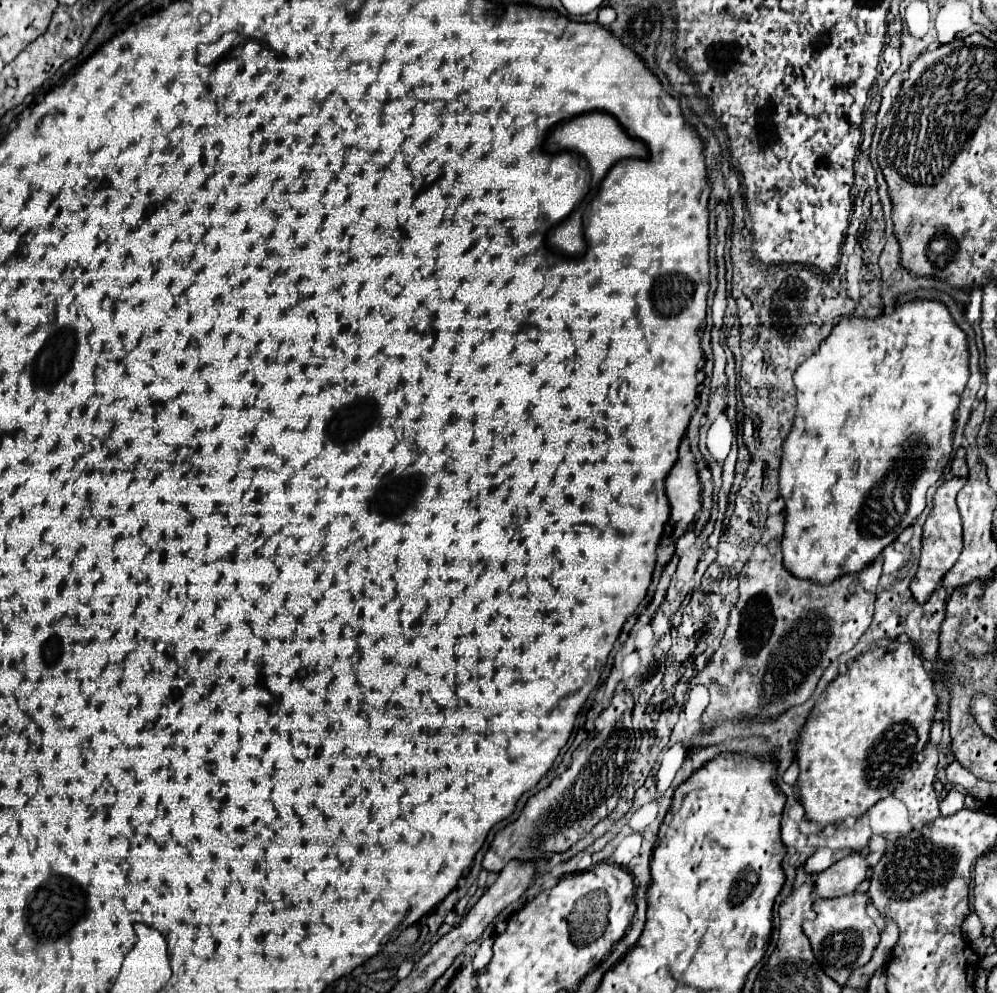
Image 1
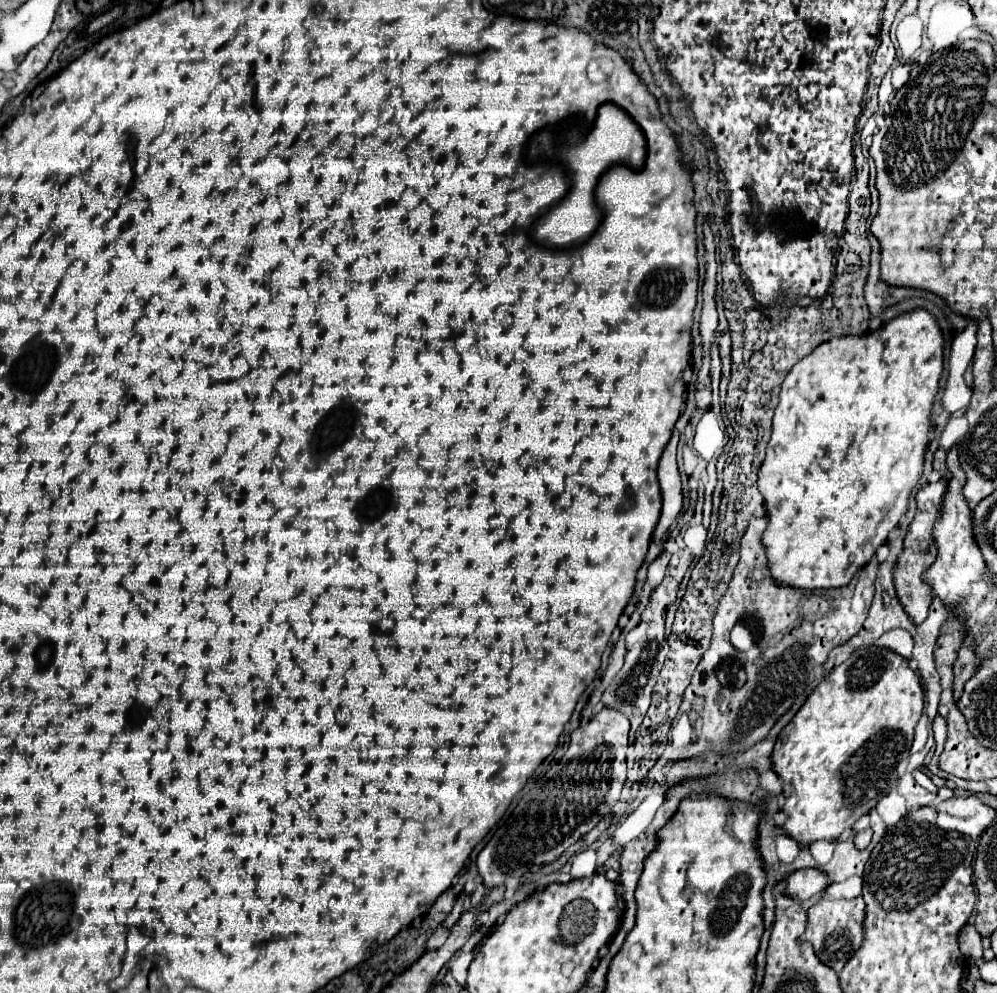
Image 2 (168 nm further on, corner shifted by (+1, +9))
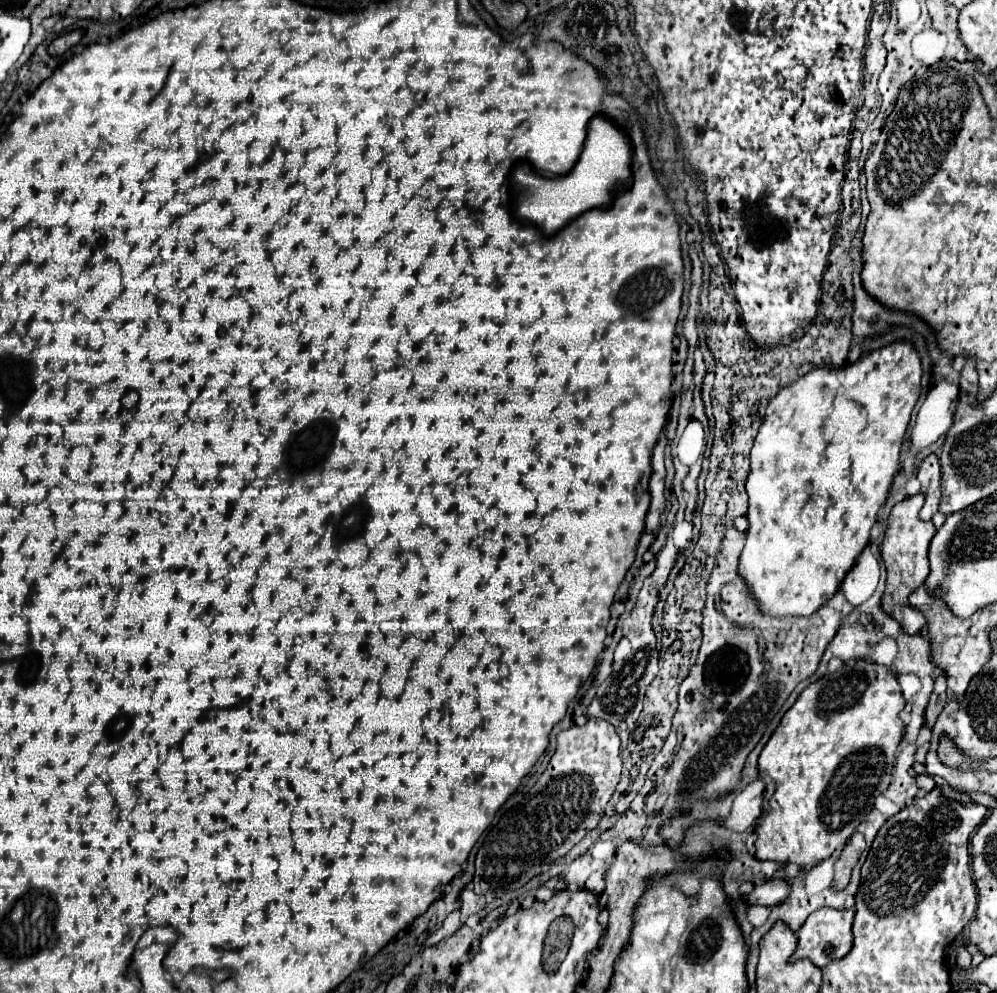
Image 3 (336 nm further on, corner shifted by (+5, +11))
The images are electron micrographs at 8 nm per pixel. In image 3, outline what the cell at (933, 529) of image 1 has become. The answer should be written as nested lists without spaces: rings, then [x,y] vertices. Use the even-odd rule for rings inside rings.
[[[922,494],[904,498],[902,502],[898,502],[888,516],[886,536],[880,544],[880,556],[888,570],[886,590],[882,594],[882,608],[902,626],[906,634],[918,634],[924,628],[924,618],[922,614],[916,614],[916,610],[908,606],[908,596],[916,588],[920,588],[924,584],[924,578],[928,576],[928,546],[930,546],[932,536],[936,534],[936,528],[932,522],[922,522],[918,518],[922,504],[924,504]]]

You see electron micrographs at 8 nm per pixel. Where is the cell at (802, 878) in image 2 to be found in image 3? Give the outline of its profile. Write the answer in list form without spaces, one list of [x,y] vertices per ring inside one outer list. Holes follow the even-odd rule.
[[[772,878],[764,882],[762,886],[754,886],[754,890],[746,896],[748,904],[758,904],[758,906],[776,906],[780,904],[786,896],[790,894],[790,886],[784,880]]]

